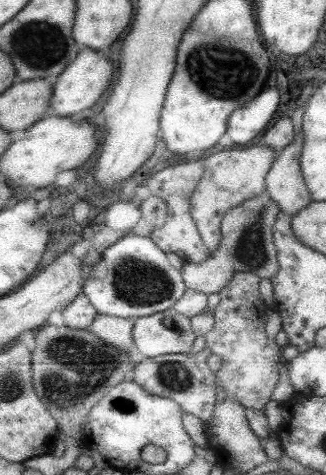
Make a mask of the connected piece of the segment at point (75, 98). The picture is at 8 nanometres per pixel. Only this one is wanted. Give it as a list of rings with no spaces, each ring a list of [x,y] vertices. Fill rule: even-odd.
[[[81,47],[77,58],[68,64],[66,70],[53,83],[50,113],[70,117],[85,108],[91,108],[109,88],[113,74],[115,74],[115,66],[113,66],[113,55],[110,51],[102,52],[89,47]]]

